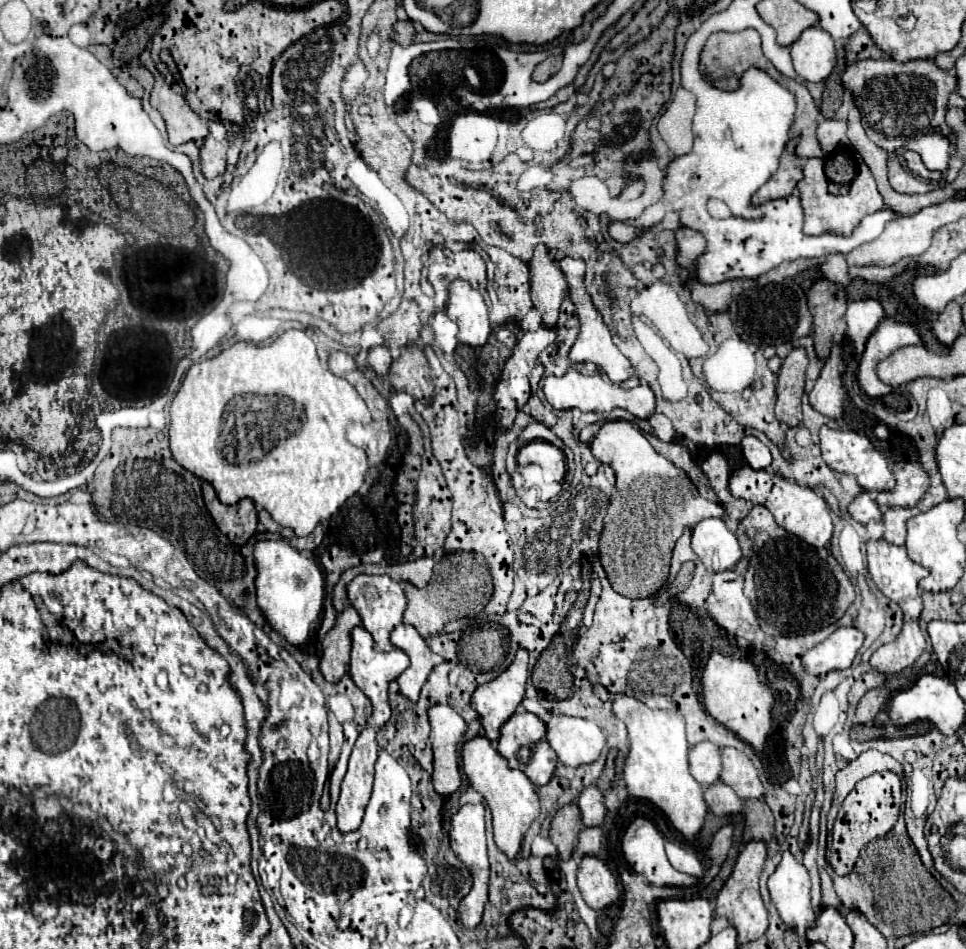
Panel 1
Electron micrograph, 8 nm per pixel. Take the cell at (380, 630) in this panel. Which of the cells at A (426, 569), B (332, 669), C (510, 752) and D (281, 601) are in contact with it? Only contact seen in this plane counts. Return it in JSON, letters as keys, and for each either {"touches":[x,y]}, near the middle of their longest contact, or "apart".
{"A":{"touches":[385,574]},"B":{"touches":[356,611]},"C":"apart","D":"apart"}

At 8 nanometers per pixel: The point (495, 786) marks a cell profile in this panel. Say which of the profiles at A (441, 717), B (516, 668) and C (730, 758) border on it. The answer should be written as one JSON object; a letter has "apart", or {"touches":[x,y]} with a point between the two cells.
{"A":{"touches":[460,761]},"B":{"touches":[488,738]},"C":"apart"}

